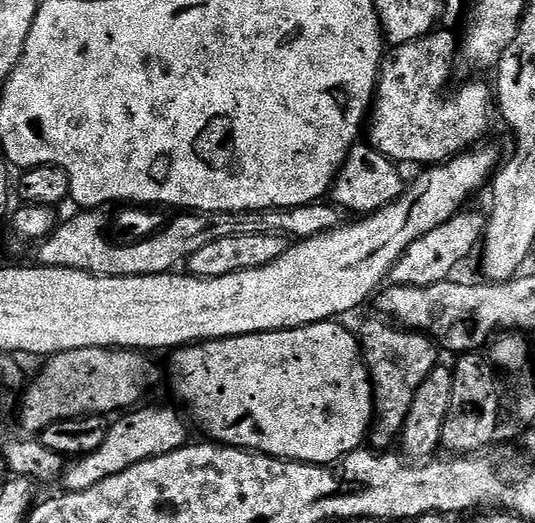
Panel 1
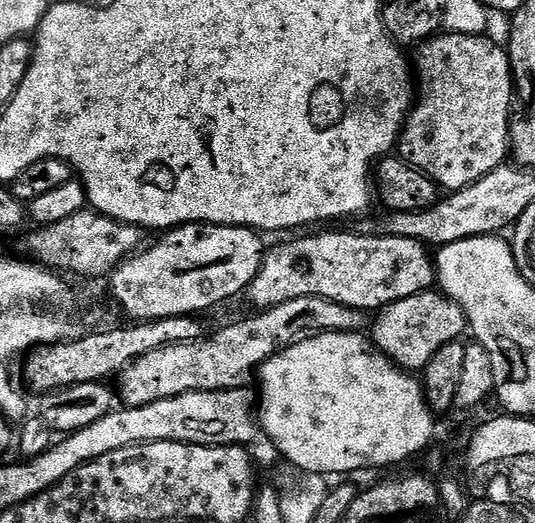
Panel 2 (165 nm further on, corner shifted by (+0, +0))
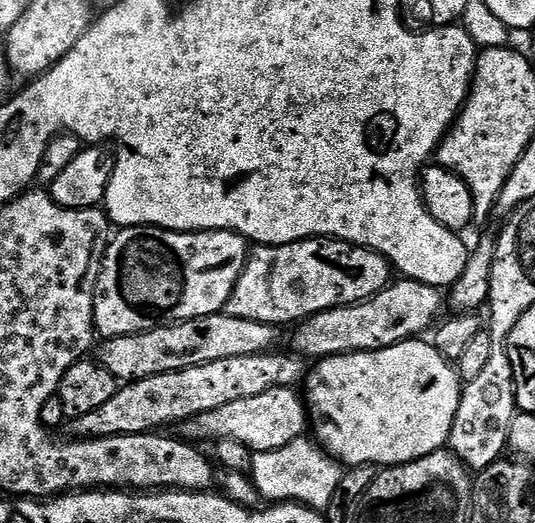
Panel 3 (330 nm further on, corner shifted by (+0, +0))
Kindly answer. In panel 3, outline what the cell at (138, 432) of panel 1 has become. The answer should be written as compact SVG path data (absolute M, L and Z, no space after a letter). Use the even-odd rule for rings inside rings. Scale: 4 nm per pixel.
M275 388L266 390L266 394L241 398L227 406L218 406L218 410L198 414L180 424L178 432L180 431L179 435L189 442L215 442L234 438L234 442L242 442L242 446L254 453L278 450L278 446L286 446L286 442L301 439L309 428L310 417L301 393L296 388Z

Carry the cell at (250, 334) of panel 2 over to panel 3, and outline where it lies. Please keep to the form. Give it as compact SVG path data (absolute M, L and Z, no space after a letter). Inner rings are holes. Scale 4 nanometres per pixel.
M400 278L361 304L343 304L340 308L319 312L297 323L290 348L295 355L305 358L313 356L316 362L326 356L382 350L400 344L403 340L423 337L424 331L428 327L431 329L441 319L440 307L443 309L445 304L441 289L431 288L429 284L417 280Z

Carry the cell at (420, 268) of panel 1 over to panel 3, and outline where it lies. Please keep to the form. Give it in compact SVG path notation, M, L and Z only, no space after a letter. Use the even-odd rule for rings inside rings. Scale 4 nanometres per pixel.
M313 238L279 246L256 246L251 249L242 274L230 294L226 311L234 318L250 318L254 322L292 326L319 312L340 308L343 304L361 304L363 300L377 296L393 280L394 269L386 257L371 252L369 248L348 244L345 240Z

